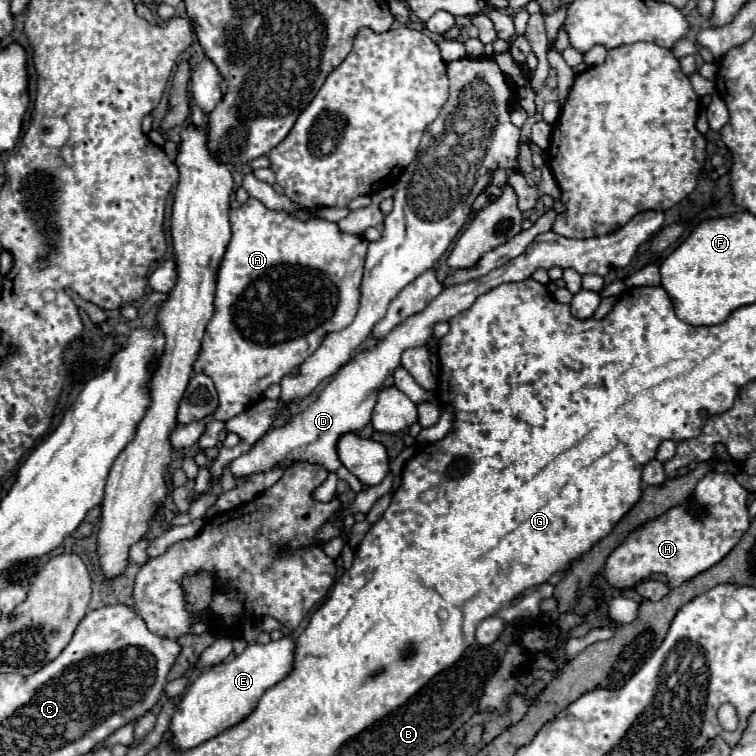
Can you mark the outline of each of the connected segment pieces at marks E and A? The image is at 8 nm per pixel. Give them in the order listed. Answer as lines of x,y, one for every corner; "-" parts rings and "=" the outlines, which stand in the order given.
288,631
278,641
270,641
266,645
262,643
248,645
244,653
238,655
234,661
218,663
210,671
200,673
192,681
178,709
172,715
170,723
172,743
178,749
186,751
244,721
248,715
252,715
264,691
284,681
292,673
294,657
296,657
296,637
294,633
=
250,197
242,207
230,211
230,223
232,239
216,273
214,315
206,325
202,349
194,361
194,373
202,371
214,381
218,409
216,415
208,415
208,419
202,419
200,423
176,425
170,433
170,445
174,451
192,447
210,421
228,421
248,409
252,401
260,401
262,393
272,383
280,383
284,375
294,373
294,369
318,349
328,333
348,327
360,303
366,239
342,233
338,225
330,221
300,221
286,211
272,211
254,197

